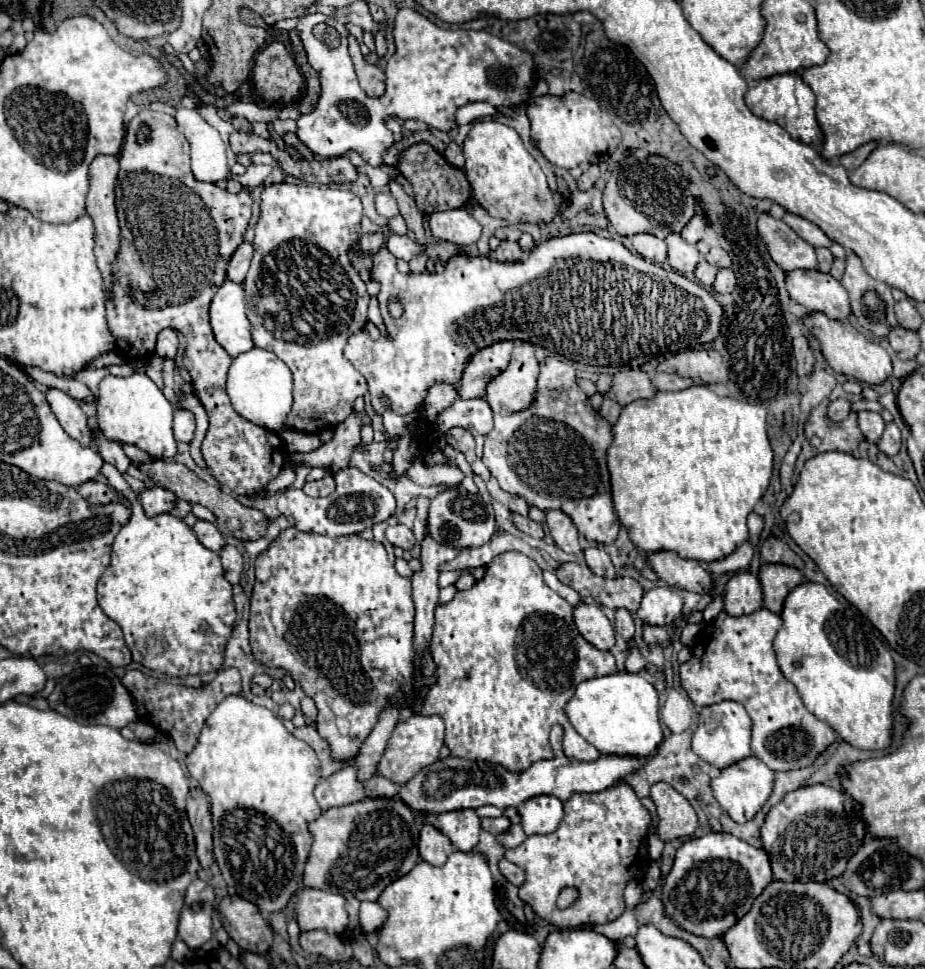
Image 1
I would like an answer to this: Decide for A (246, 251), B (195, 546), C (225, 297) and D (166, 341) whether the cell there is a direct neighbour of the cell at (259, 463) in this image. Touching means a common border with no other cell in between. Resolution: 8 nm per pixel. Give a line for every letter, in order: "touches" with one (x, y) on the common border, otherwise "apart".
A: touches (230, 258)
B: apart
C: touches (210, 324)
D: touches (158, 334)

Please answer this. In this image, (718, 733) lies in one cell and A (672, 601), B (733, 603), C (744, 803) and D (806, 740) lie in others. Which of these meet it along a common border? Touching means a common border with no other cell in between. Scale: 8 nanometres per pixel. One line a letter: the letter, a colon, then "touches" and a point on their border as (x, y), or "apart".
A: apart
B: apart
C: touches (736, 761)
D: touches (746, 713)

